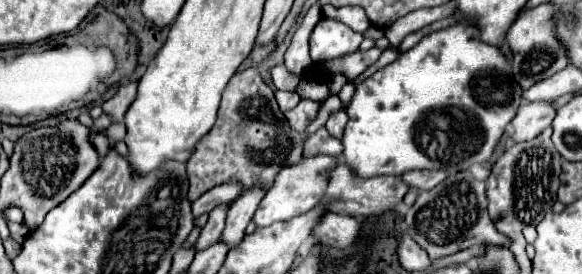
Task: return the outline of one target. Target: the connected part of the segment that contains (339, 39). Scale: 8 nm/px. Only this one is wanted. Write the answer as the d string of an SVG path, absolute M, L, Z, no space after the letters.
M320 18L310 34L310 56L314 64L336 60L358 50L362 34L334 18Z

